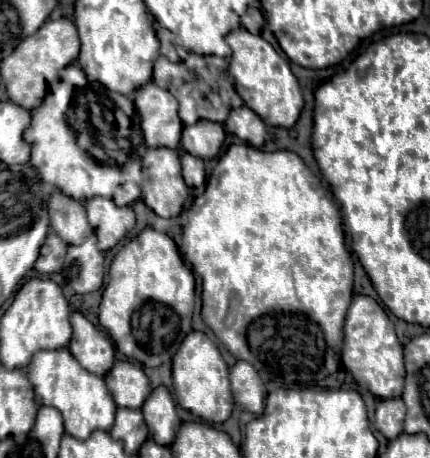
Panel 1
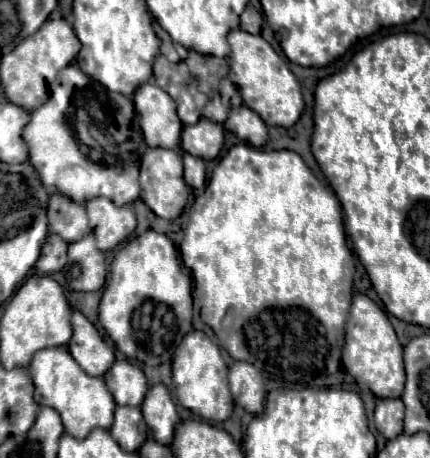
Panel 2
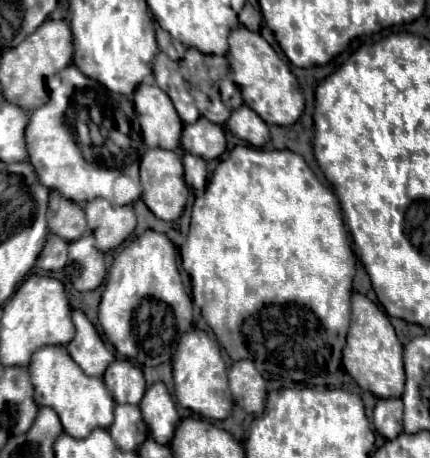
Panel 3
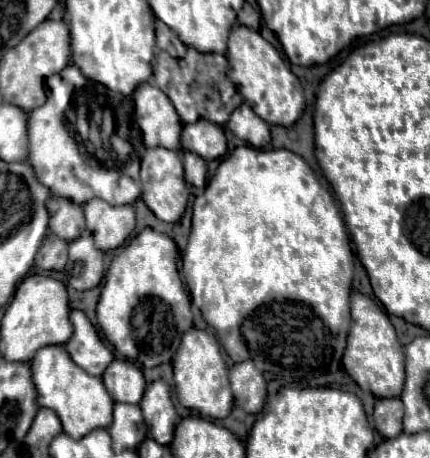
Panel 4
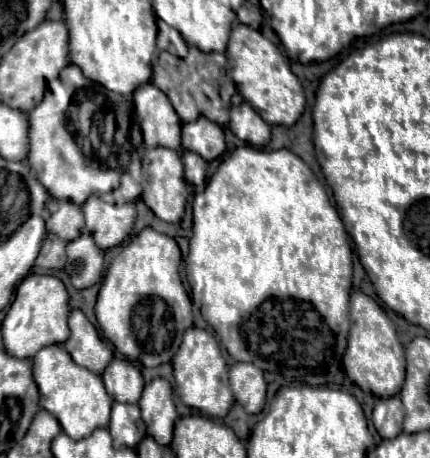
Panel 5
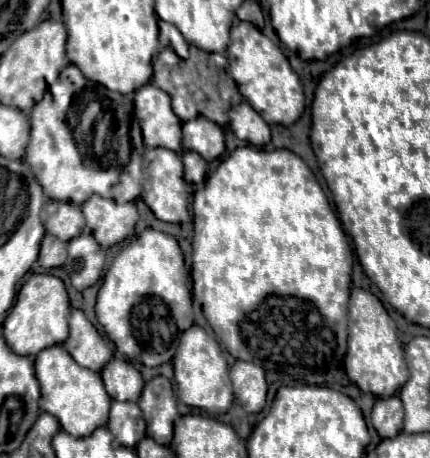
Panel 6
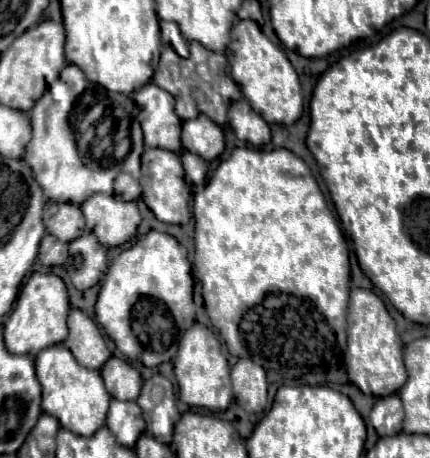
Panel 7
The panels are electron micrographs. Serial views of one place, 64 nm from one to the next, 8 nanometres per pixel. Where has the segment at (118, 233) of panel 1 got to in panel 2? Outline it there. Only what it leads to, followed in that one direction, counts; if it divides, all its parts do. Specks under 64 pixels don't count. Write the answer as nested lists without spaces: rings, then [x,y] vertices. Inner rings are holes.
[[[94,198],[85,204],[89,226],[94,227],[96,246],[106,252],[118,246],[136,228],[136,216],[130,206],[114,206],[108,200]]]

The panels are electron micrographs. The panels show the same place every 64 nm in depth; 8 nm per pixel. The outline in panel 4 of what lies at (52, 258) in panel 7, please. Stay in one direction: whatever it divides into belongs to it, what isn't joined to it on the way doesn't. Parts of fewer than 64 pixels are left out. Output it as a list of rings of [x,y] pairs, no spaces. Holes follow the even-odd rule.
[[[48,234],[40,252],[36,254],[36,266],[42,270],[64,270],[68,262],[68,252],[66,252],[68,242],[60,240],[58,236]]]

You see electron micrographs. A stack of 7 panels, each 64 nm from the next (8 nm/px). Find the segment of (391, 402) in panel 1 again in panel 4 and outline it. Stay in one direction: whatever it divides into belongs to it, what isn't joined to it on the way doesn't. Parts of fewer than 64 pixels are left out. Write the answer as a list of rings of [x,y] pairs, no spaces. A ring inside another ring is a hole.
[[[378,398],[374,406],[374,426],[384,438],[398,436],[402,432],[404,404],[401,398]]]

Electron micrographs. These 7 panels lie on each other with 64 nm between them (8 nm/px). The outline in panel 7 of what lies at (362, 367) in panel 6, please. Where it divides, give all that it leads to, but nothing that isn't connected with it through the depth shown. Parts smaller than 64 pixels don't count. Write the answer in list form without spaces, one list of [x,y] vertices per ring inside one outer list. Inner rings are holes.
[[[364,288],[350,290],[348,306],[348,348],[344,364],[350,382],[354,382],[364,394],[384,398],[396,394],[406,382],[406,368],[402,362],[402,342],[396,334],[396,322],[388,314],[384,302]]]

